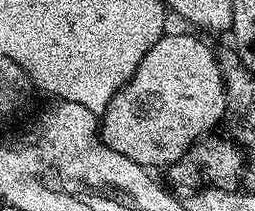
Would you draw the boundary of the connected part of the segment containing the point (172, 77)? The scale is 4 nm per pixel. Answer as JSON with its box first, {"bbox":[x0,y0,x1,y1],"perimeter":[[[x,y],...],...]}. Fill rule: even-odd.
{"bbox":[100,35,225,169],"perimeter":[[[200,35],[197,36],[161,36],[159,42],[155,42],[147,54],[143,54],[143,62],[139,62],[133,77],[113,95],[100,117],[102,142],[145,169],[164,169],[174,164],[183,158],[185,151],[196,140],[212,133],[216,129],[213,127],[222,123],[225,114],[225,79],[221,76],[219,56],[200,40]]]}

